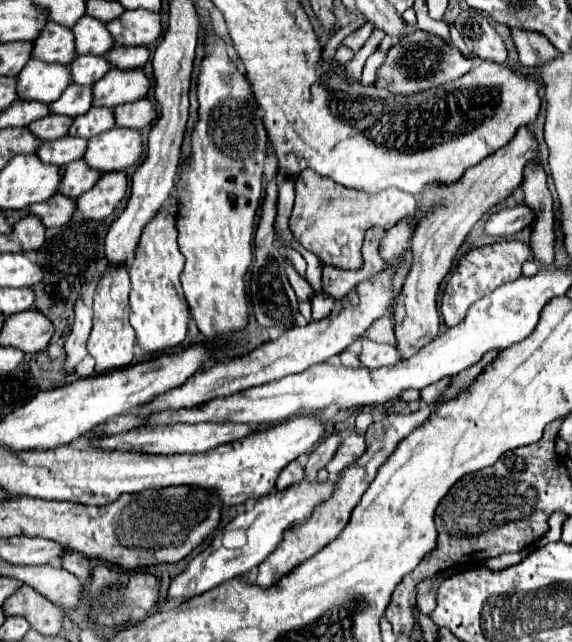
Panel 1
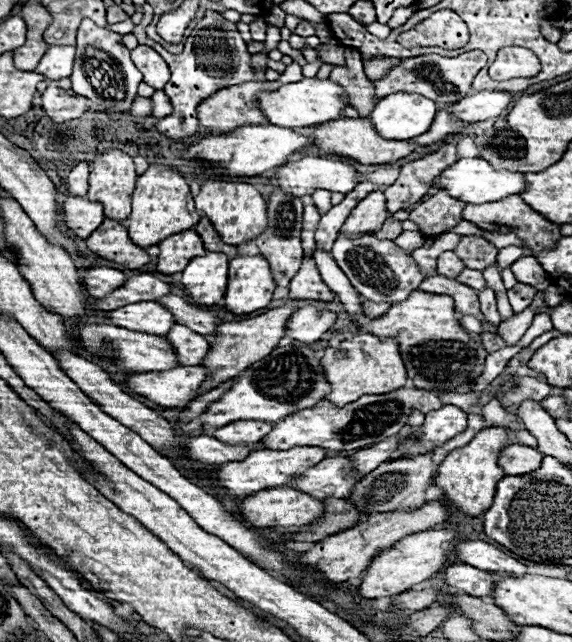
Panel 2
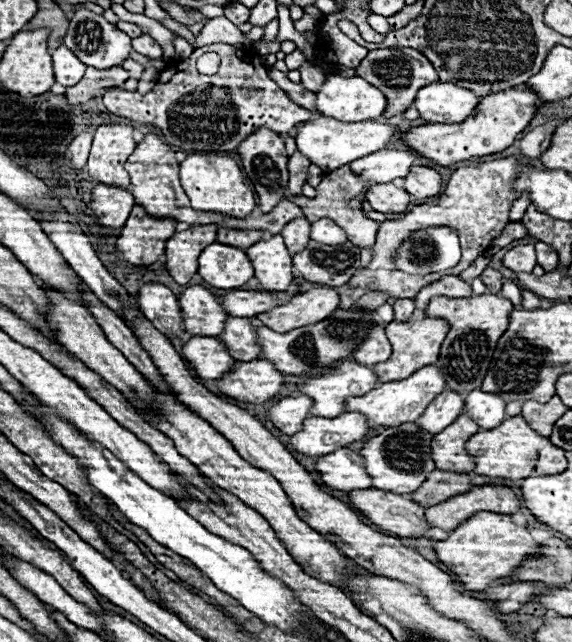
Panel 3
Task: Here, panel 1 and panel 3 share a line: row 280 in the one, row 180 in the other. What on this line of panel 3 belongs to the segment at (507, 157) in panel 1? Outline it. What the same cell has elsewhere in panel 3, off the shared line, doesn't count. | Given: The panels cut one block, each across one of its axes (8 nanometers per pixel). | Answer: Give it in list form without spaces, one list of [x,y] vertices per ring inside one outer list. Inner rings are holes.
[[[412,166],[408,176],[404,178],[404,190],[418,200],[436,196],[440,192],[440,184],[442,176],[426,166]]]

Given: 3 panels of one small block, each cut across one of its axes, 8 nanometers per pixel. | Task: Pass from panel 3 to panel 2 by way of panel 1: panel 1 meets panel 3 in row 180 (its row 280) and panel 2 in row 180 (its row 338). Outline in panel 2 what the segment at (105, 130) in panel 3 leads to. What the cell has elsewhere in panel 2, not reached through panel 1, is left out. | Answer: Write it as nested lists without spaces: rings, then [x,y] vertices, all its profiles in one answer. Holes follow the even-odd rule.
[[[106,150],[92,162],[88,178],[88,200],[104,206],[110,220],[126,220],[130,216],[130,196],[134,192],[134,162],[122,150]]]

